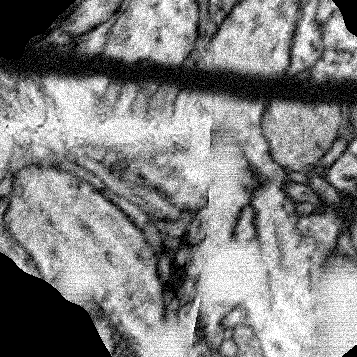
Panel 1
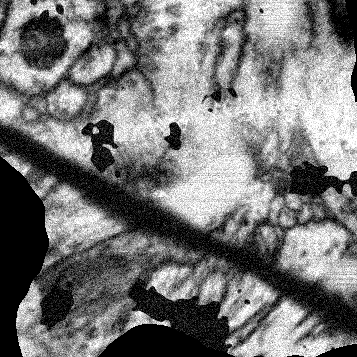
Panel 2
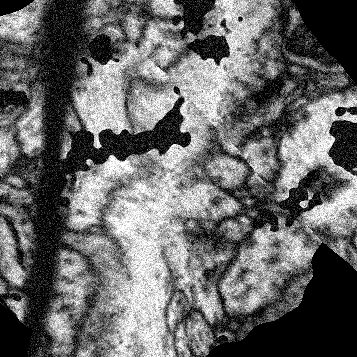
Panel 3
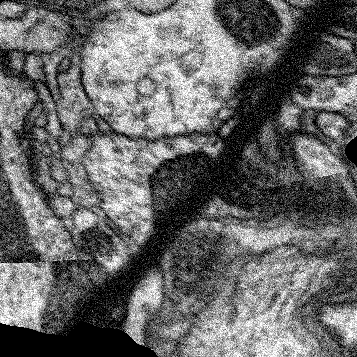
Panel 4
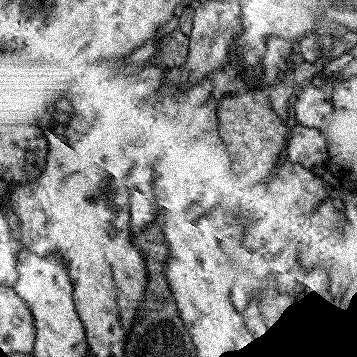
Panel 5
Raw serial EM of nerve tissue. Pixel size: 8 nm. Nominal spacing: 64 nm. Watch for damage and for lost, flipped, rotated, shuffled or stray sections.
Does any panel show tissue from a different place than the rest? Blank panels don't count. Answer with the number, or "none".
4

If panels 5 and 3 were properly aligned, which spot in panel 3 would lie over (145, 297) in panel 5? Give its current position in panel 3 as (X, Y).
(105, 293)

